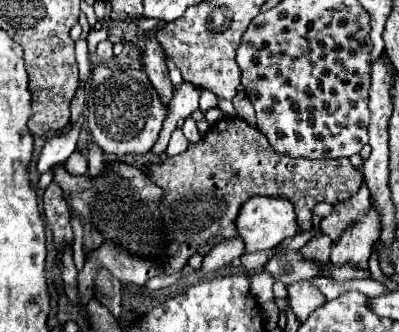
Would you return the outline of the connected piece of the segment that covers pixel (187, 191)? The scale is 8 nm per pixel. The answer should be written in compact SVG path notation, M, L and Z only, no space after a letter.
M222 117L218 123L214 123L208 133L198 141L190 143L188 149L176 157L168 157L166 161L150 161L146 163L144 173L164 191L162 195L162 221L166 225L166 239L164 249L170 253L170 261L166 261L166 275L178 273L188 259L198 253L206 243L218 239L218 237L238 237L238 231L234 229L234 217L238 217L238 209L256 195L280 195L288 197L298 213L300 233L308 231L308 219L312 217L310 209L318 201L326 201L330 205L336 205L340 201L346 201L352 197L362 183L362 173L352 167L348 159L292 159L274 153L270 149L264 135L258 133L256 127L248 125L240 117Z

